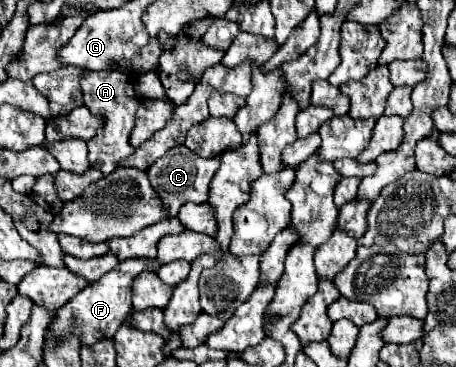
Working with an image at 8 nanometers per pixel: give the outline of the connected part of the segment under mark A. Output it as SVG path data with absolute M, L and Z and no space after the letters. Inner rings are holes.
M86 72L82 78L82 92L86 108L92 114L104 118L104 126L96 132L92 140L88 140L88 160L92 168L98 168L104 176L108 176L116 170L116 164L122 158L128 158L134 152L128 138L136 120L138 98L130 76L124 72Z

